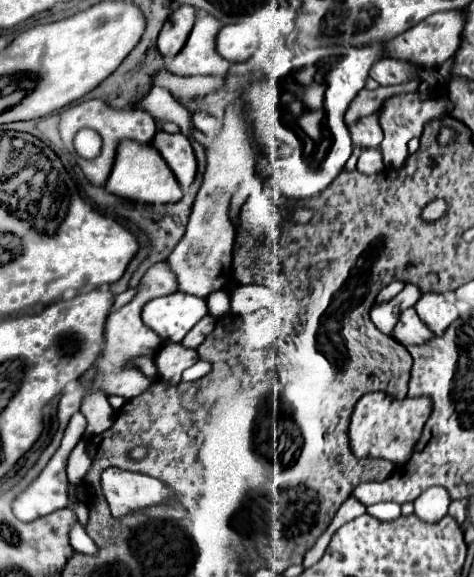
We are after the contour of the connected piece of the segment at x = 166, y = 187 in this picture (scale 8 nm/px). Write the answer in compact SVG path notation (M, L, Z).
M124 139L116 147L116 157L112 165L112 173L106 181L106 189L118 197L140 201L140 203L172 203L180 201L182 189L176 181L172 169L162 159L162 155L146 143L138 143L132 139Z

